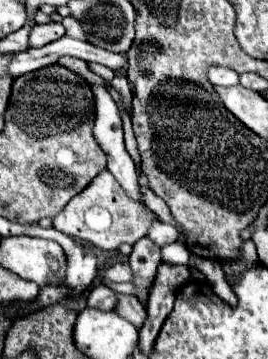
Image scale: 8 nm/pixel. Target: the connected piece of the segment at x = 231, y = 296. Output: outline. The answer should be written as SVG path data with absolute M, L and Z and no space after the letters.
M199 258L199 260L191 260L189 266L197 268L199 272L205 274L207 282L211 284L211 288L217 292L217 296L219 296L221 300L225 300L225 302L231 304L231 306L237 304L237 296L235 296L235 292L231 290L231 286L227 284L227 280L225 280L225 272L223 272L223 268L221 268L219 262Z

